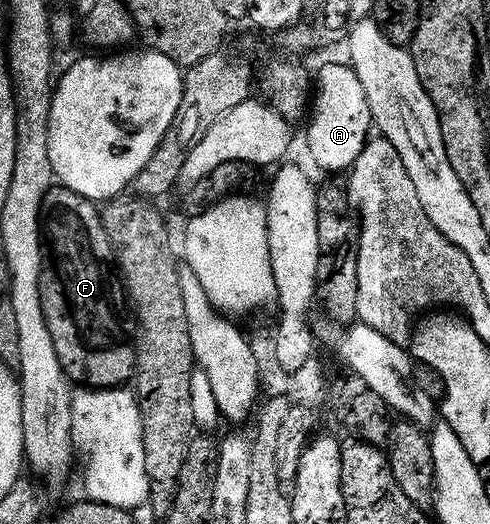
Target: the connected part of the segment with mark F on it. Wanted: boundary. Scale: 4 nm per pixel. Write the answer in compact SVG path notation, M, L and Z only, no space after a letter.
M49 188L40 207L40 243L44 253L40 267L42 318L46 318L46 330L50 330L50 338L65 377L89 388L127 385L136 375L137 323L130 311L125 285L118 275L113 246L103 228L97 205L69 188Z

